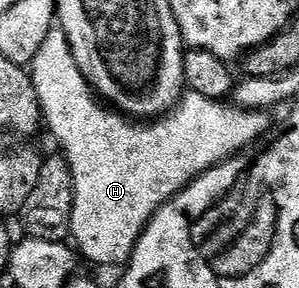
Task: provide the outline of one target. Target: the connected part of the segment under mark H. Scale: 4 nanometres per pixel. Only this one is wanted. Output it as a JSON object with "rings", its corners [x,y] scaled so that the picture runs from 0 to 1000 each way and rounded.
{"rings":[[[194,90],[174,94],[154,118],[104,215],[100,260],[127,326],[144,427],[201,497],[197,524],[241,594],[244,736],[234,802],[254,830],[251,858],[264,885],[278,899],[284,889],[308,917],[425,920],[502,757],[572,681],[699,583],[813,531],[803,524],[826,500],[849,497],[896,444],[893,385],[809,375],[749,347],[676,340],[676,326],[635,316],[619,316],[559,389],[505,424],[431,410],[311,319],[274,243],[247,215],[221,118]]]}

